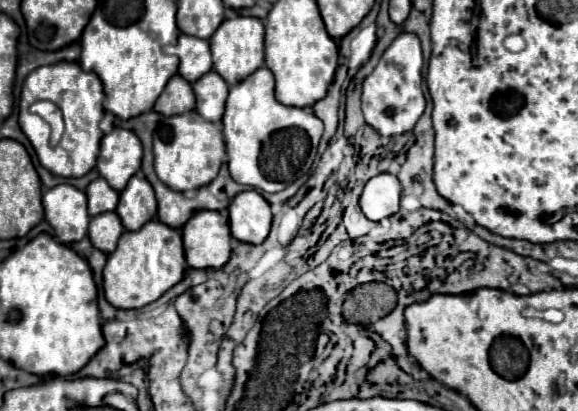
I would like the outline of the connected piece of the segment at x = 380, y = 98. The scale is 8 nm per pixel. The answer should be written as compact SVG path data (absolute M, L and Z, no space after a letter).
M401 33L383 53L373 73L363 81L361 109L367 125L371 125L383 137L395 137L413 129L425 111L423 97L423 55L421 43L413 33Z

